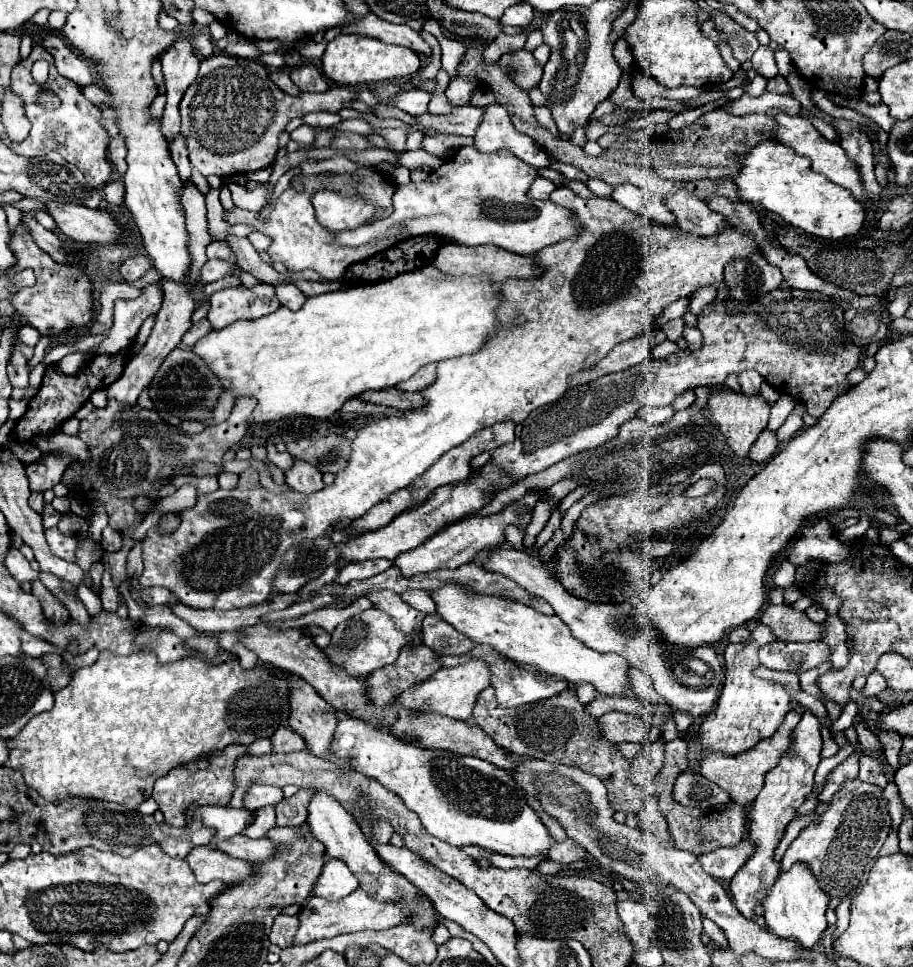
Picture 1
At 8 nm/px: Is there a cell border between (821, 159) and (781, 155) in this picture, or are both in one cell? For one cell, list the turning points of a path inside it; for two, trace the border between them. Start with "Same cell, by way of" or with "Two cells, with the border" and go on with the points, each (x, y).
Two cells, with the border (775, 139), (775, 141), (784, 143), (786, 146), (791, 146), (796, 151), (796, 154), (808, 157), (811, 160), (812, 170), (828, 178)

